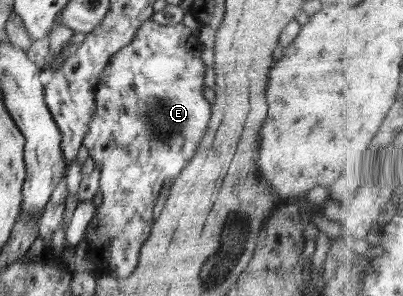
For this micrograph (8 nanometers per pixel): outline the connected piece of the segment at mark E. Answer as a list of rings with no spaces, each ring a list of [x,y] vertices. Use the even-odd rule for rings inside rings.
[[[149,16],[139,26],[133,40],[115,52],[99,74],[95,88],[95,110],[91,114],[82,145],[87,147],[88,155],[99,166],[103,205],[100,207],[99,219],[88,226],[82,241],[88,241],[90,257],[97,264],[107,267],[112,277],[117,279],[125,279],[135,271],[141,246],[145,244],[154,225],[153,209],[163,184],[169,178],[176,180],[193,158],[207,131],[211,104],[203,96],[203,79],[207,67],[201,59],[202,49],[198,31],[189,28],[189,21],[176,26],[164,26]]]

